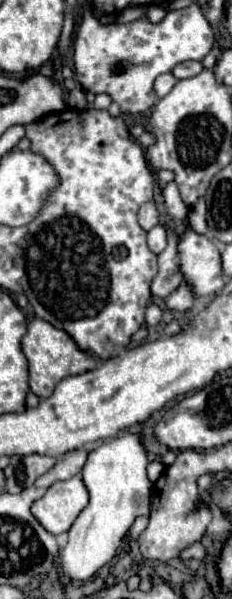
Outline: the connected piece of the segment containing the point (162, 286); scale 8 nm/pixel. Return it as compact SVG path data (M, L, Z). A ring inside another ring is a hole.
M169 235L167 247L157 255L157 261L159 261L159 273L151 283L151 295L165 299L183 283L183 273L179 269L179 257L177 257L177 239L173 235Z

